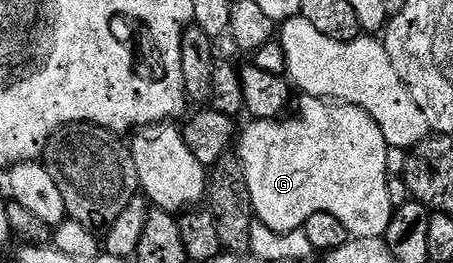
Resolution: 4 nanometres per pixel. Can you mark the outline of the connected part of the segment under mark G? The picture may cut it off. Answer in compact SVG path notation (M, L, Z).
M307 95L301 96L299 101L300 110L296 114L293 112L291 115L275 121L249 120L247 122L249 125L245 129L243 126L242 132L239 134L238 146L240 145L240 149L238 148L238 156L246 175L246 187L250 191L252 212L255 220L261 225L270 227L270 231L274 231L275 233L295 233L303 230L306 219L310 219L310 215L325 213L326 215L336 216L342 222L342 227L346 227L349 238L383 237L384 232L390 227L390 219L392 218L394 208L387 191L387 181L390 176L387 171L386 157L389 146L378 127L378 123L374 123L374 119L369 113L353 105L337 103L323 97L309 97Z

